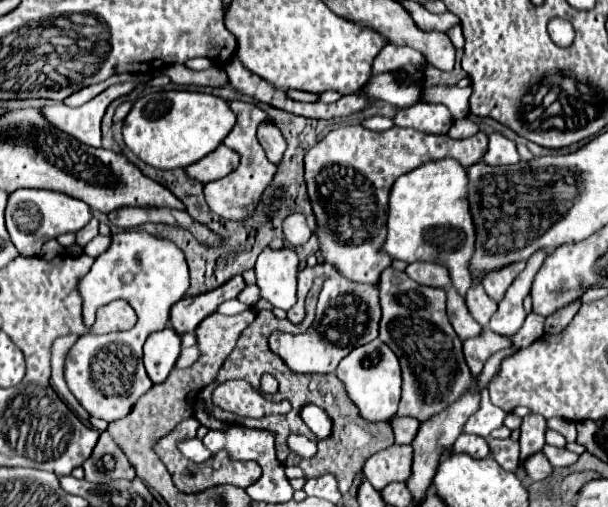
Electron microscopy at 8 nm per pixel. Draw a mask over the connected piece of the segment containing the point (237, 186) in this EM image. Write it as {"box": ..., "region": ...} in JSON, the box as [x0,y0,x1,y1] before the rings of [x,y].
{"box":[204,101,276,219],"region":[[[230,101],[232,111],[238,115],[238,121],[234,125],[234,129],[228,133],[228,137],[224,139],[224,145],[232,147],[236,153],[240,153],[240,167],[236,171],[232,171],[230,175],[212,181],[204,187],[206,193],[206,201],[210,205],[210,209],[214,213],[218,213],[224,219],[244,219],[254,211],[254,205],[262,199],[264,189],[268,187],[268,183],[272,181],[274,173],[276,173],[276,165],[270,163],[264,155],[264,149],[260,147],[258,139],[256,139],[256,127],[268,119],[268,115],[254,103],[246,103],[246,101]]]}

